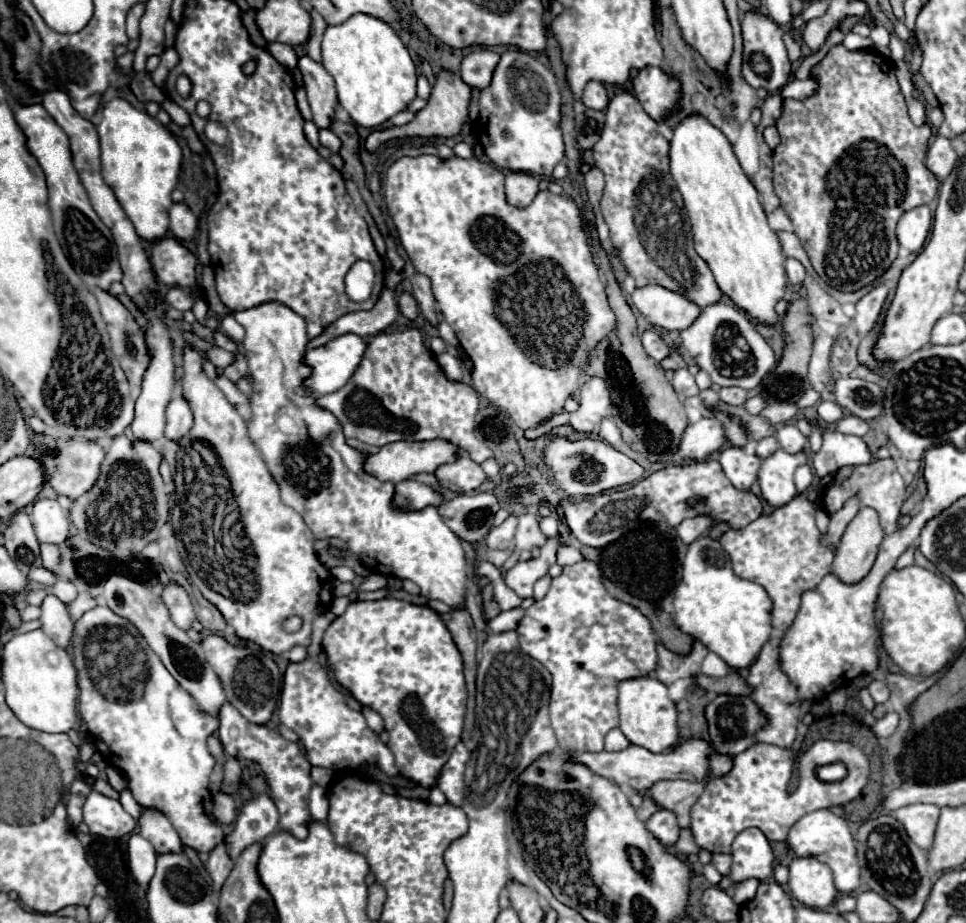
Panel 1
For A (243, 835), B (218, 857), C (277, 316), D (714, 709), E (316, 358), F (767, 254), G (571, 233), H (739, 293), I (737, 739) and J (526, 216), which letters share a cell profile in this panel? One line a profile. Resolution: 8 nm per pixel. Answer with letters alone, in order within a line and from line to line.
A
B
C
D I
E
F H
G J

